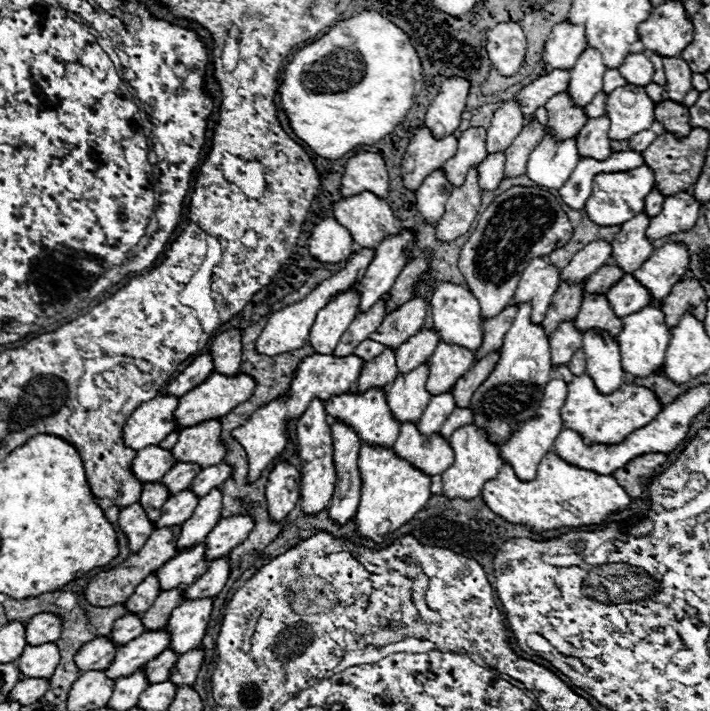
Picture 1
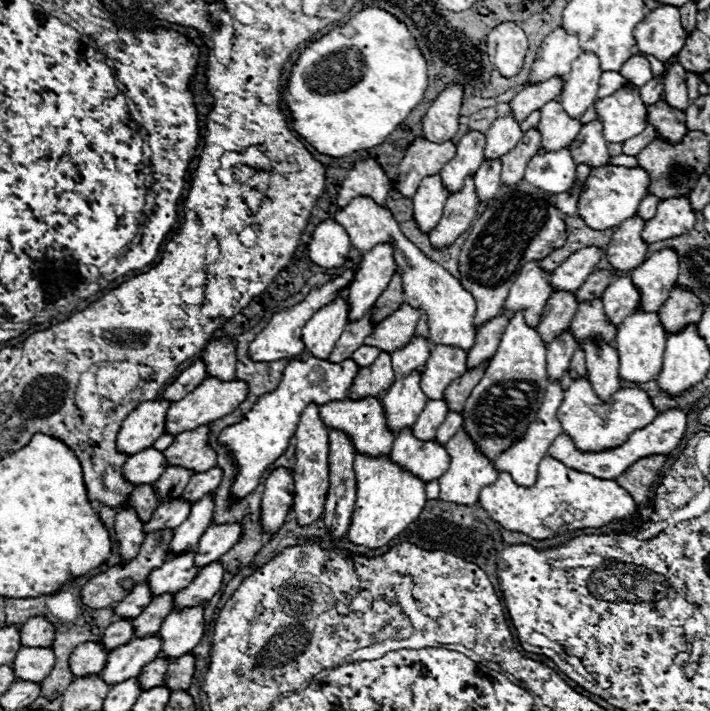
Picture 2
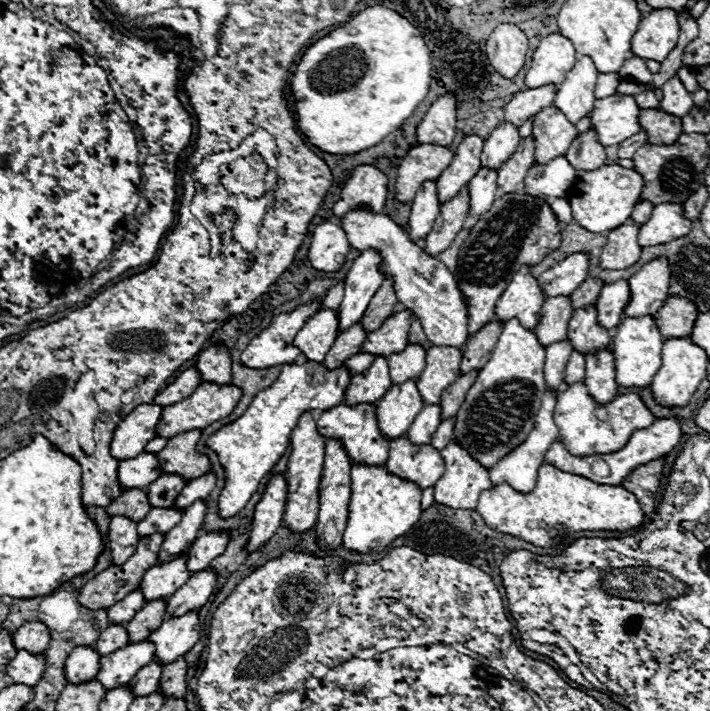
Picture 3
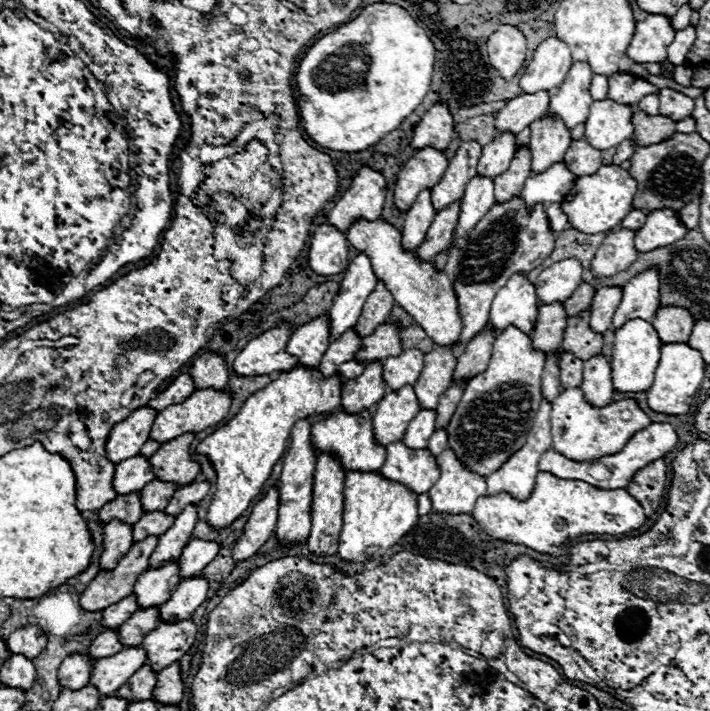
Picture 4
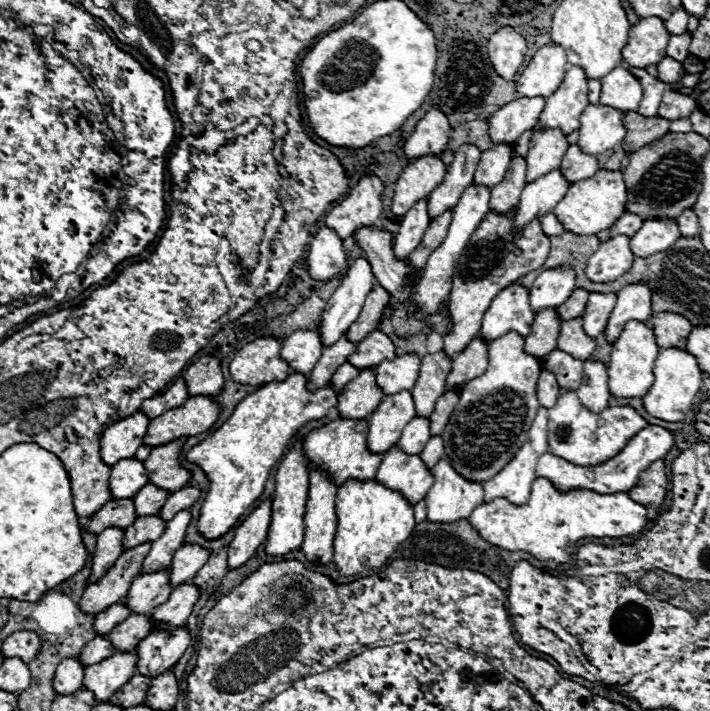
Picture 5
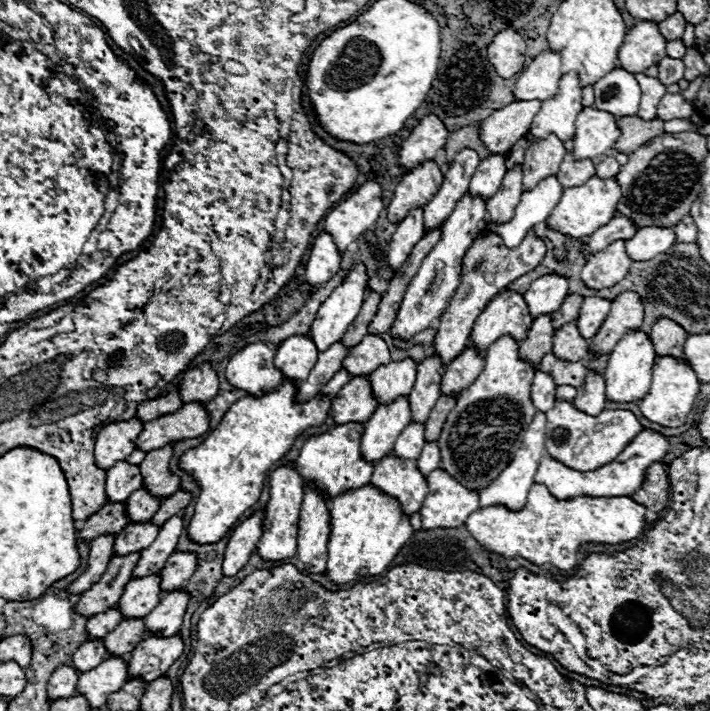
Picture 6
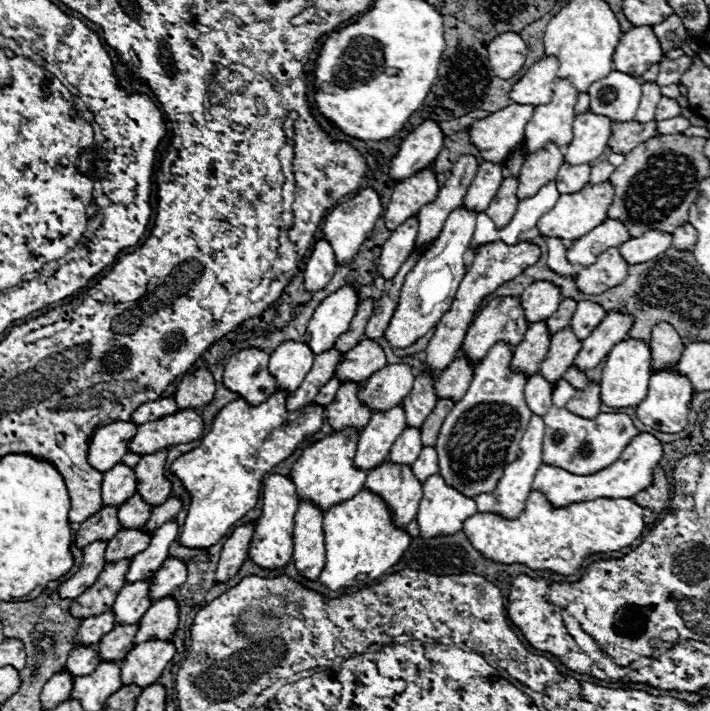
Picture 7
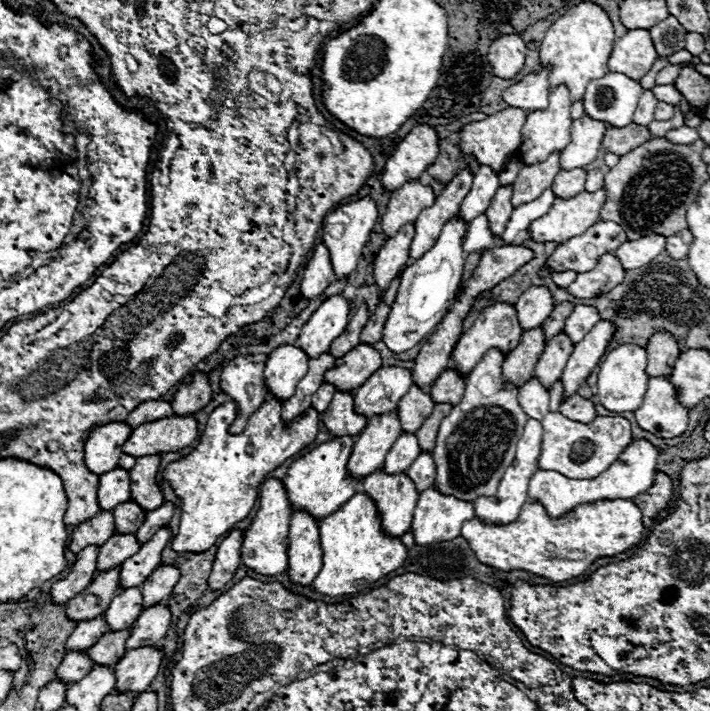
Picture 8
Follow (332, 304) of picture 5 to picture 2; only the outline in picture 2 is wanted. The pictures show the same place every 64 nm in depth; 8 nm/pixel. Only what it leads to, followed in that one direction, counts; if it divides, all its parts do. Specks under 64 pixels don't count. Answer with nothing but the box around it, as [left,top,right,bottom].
[346,244,398,322]

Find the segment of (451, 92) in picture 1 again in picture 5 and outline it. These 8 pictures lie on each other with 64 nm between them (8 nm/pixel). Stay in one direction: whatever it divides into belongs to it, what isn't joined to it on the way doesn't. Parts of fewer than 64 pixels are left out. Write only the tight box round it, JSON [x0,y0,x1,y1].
[404,108,452,160]

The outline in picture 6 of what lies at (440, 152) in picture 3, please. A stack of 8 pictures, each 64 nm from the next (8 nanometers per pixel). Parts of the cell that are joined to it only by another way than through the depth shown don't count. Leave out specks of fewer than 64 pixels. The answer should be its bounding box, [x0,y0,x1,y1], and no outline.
[388,160,444,222]

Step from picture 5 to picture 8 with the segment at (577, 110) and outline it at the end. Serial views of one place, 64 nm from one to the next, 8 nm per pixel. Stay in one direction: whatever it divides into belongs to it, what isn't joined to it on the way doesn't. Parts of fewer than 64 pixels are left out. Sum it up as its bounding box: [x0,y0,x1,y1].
[518,86,572,164]

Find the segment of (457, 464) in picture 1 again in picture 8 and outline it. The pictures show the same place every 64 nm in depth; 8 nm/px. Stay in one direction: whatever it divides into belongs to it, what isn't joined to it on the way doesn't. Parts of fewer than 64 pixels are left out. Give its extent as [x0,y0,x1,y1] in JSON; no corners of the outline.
[412,484,474,544]

